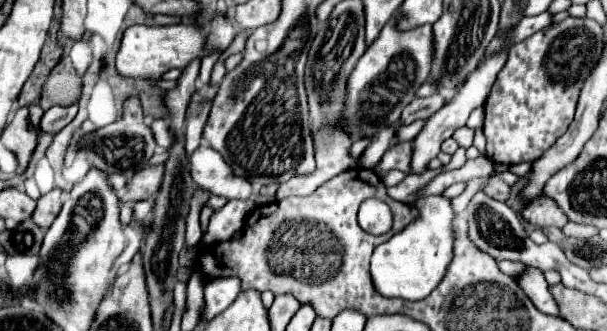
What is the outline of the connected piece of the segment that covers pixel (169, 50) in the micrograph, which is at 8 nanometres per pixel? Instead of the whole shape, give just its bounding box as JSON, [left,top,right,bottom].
[116,23,206,79]

